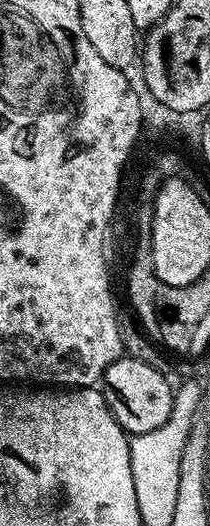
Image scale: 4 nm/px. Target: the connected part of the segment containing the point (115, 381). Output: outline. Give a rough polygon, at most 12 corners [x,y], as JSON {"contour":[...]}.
{"contour":[[125,354],[102,376],[110,413],[130,436],[168,422],[174,388]]}

